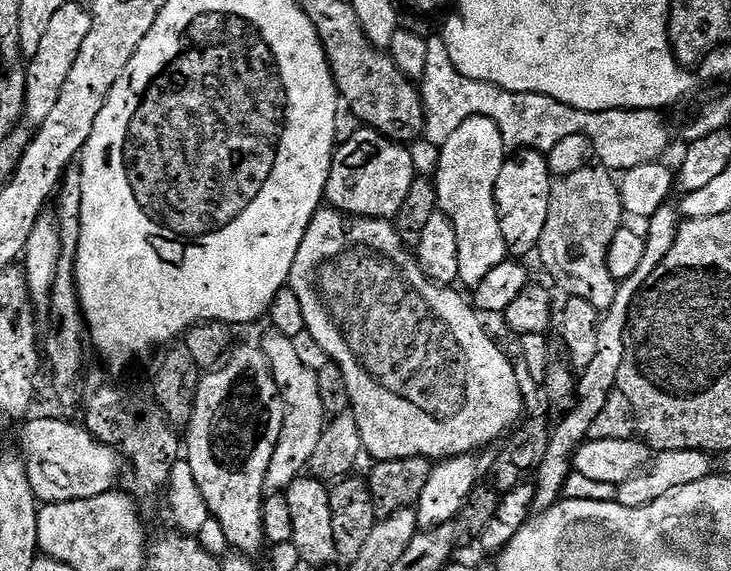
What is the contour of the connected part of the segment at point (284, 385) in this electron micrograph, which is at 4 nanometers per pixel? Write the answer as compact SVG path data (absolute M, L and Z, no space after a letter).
M269 331L269 336L262 341L264 357L268 360L270 370L280 387L284 398L284 421L278 446L274 446L274 458L270 458L270 470L266 470L265 489L272 494L280 494L289 488L307 469L314 449L318 447L318 438L322 438L326 417L322 406L322 397L318 395L318 378L316 372L307 368L298 359L294 351L294 339L281 332Z

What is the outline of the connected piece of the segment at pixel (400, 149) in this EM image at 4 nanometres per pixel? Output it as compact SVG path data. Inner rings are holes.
M367 126L356 128L344 141L332 157L332 169L324 191L325 201L345 216L392 220L398 210L402 210L402 201L418 178L409 149Z

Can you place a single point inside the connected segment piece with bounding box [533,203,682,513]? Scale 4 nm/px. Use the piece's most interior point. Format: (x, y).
(597, 381)

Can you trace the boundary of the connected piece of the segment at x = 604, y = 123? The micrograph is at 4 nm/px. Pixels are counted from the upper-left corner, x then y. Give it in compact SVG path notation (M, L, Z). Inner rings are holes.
M443 39L428 40L426 70L419 85L424 98L423 139L433 146L444 144L466 122L466 118L485 116L498 126L508 150L532 148L535 152L547 153L562 138L570 134L582 134L590 138L595 159L613 173L623 174L639 164L650 164L661 159L668 148L668 128L659 111L651 108L619 108L605 112L574 110L549 96L533 92L507 92L482 80L471 80L463 76L450 62Z

